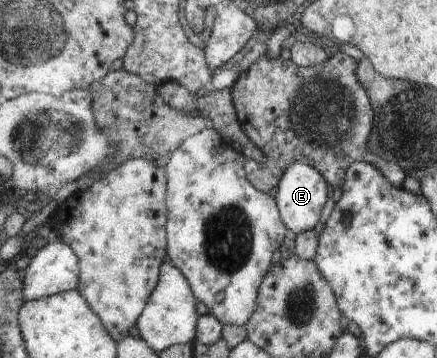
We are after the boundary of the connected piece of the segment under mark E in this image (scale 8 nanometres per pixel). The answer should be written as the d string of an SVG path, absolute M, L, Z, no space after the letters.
M292 161L292 164L284 170L280 184L276 186L275 197L277 197L277 206L281 211L281 218L289 230L302 233L313 231L313 228L317 226L317 222L321 218L321 210L323 210L327 198L330 197L327 196L327 182L323 180L323 177L316 168L301 161Z

